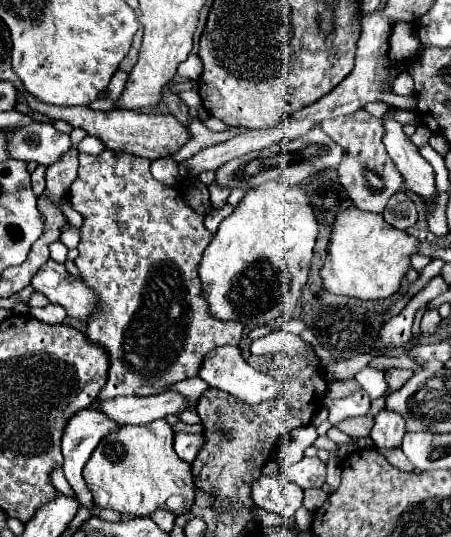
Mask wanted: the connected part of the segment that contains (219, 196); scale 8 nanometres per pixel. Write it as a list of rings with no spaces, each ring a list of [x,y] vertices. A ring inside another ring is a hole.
[[[210,184],[208,186],[210,190],[210,202],[214,208],[222,208],[230,196],[230,190],[226,186],[220,186],[220,184]]]

